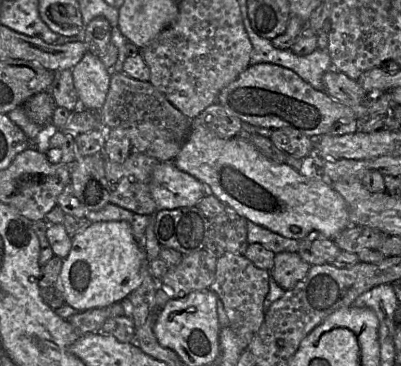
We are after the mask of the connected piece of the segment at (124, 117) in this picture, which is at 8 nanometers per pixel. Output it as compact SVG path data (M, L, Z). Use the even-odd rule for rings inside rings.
M123 72L111 75L104 105L97 111L100 127L122 131L133 151L138 151L158 162L173 161L186 141L194 119L185 116L149 81L139 81Z

